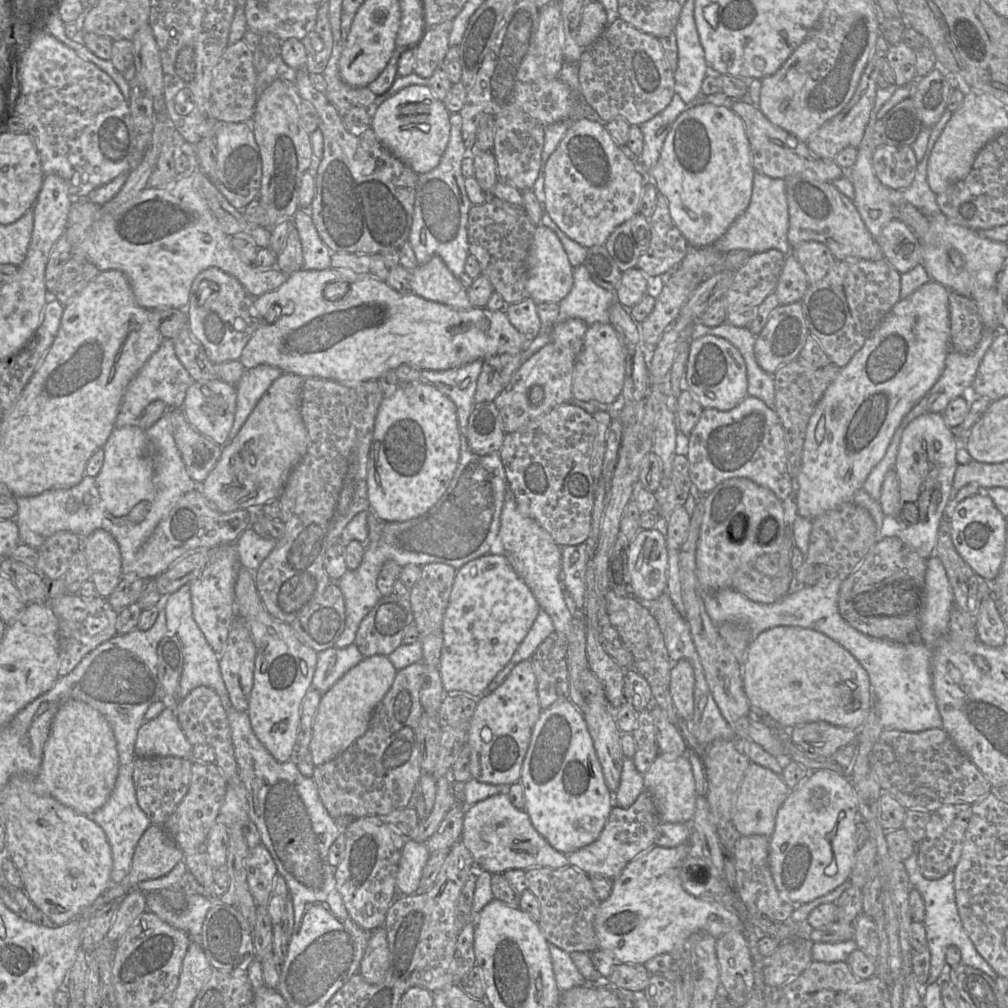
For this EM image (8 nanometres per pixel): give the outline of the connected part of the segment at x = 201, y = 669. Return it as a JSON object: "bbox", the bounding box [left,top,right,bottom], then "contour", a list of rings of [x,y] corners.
{"bbox":[165,584,250,750],"contour":[[[189,584],[183,585],[179,590],[168,596],[165,611],[167,622],[166,635],[177,636],[183,647],[184,666],[179,683],[178,699],[183,700],[194,688],[199,686],[206,686],[213,689],[219,696],[222,706],[226,711],[231,729],[233,746],[236,748],[237,744],[237,749],[242,750],[242,741],[245,735],[244,731],[249,729],[250,718],[247,712],[237,711],[231,704],[230,697],[220,671],[220,656],[218,656],[210,647],[205,636],[194,620]]]}

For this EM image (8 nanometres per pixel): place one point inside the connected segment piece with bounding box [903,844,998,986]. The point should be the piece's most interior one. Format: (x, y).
(944, 927)

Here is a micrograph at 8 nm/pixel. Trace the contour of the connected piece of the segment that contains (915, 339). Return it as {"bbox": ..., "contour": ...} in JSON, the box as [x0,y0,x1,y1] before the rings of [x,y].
{"bbox":[795,280,950,520],"contour":[[[930,280],[908,297],[900,299],[879,323],[879,325],[874,329],[874,331],[865,341],[862,348],[854,354],[850,362],[839,370],[835,379],[826,389],[823,397],[819,401],[814,413],[810,418],[803,447],[802,466],[797,478],[795,479],[797,513],[800,516],[809,520],[814,520],[821,514],[835,508],[836,506],[848,501],[852,501],[854,495],[860,489],[863,489],[864,483],[872,469],[884,457],[891,439],[905,415],[939,379],[945,366],[945,359],[950,351],[949,292],[950,290],[948,290],[942,284]]]}

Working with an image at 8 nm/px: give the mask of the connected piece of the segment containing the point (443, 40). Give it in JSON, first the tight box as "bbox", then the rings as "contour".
{"bbox":[414,20,452,78],"contour":[[[447,20],[429,28],[416,53],[414,73],[422,78],[430,78],[443,63],[450,48],[449,35],[452,21]]]}

